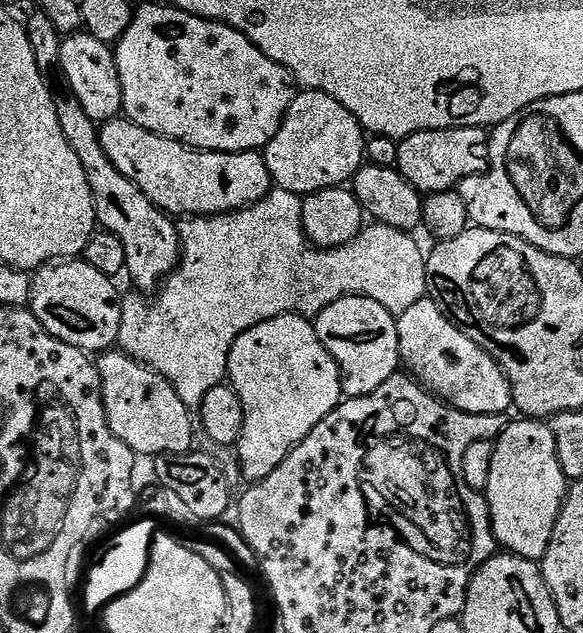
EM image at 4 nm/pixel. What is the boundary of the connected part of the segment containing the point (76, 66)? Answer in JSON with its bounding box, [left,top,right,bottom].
[62,31,122,123]

